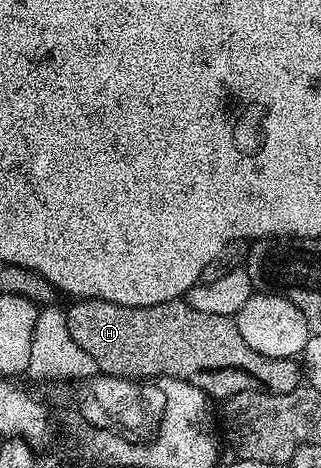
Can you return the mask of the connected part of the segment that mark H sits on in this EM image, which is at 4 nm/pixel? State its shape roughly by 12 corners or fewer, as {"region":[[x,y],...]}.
{"region":[[77,299],[75,343],[106,377],[186,381],[210,399],[287,395],[294,358],[178,299]]}

